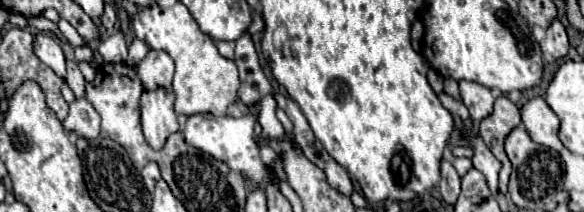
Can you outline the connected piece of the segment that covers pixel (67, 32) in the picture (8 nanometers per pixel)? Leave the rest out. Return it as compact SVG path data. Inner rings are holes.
M60 19L58 23L56 23L56 27L58 27L58 31L60 31L60 35L64 37L64 41L68 41L72 47L80 47L80 45L88 45L78 33L76 33L76 29L68 23L68 21L64 21L64 19Z

